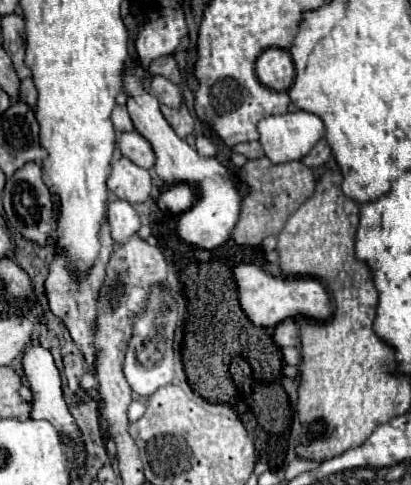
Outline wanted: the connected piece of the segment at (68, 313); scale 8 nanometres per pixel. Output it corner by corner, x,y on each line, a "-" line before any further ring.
102,229
100,231
100,243
102,243
102,249
100,249
100,257
94,265
94,269
90,271
88,279
84,283
76,283
70,275
70,269
68,269
68,261
64,255
56,255
50,263
50,271
48,271
48,277
44,281
44,287
46,287
46,297
48,297
48,305
50,305
50,311
68,327
70,331
70,337
72,341
76,343
76,347
82,351
86,363
90,365
90,369
94,369
92,365
96,363
96,357
98,357
98,349
94,345
94,335
96,335
96,307
98,307
98,293
100,293
100,287
104,283
104,277
106,277
106,263
108,263
108,257
112,253
112,237
110,237
110,229

